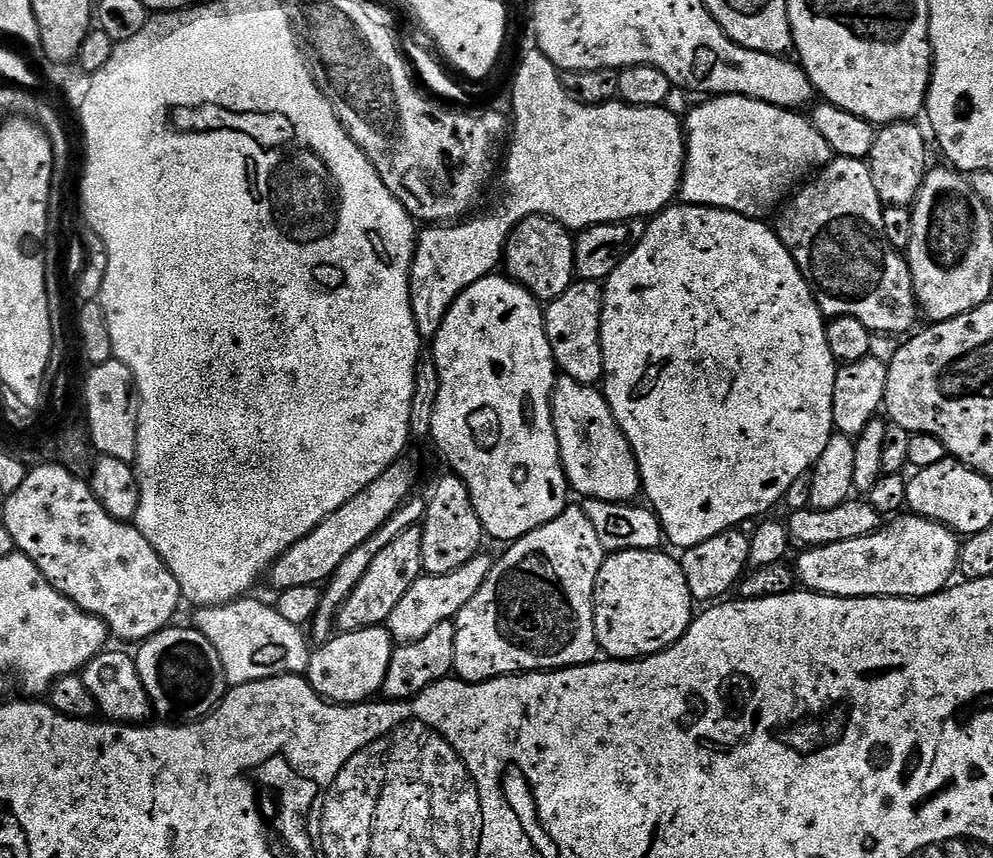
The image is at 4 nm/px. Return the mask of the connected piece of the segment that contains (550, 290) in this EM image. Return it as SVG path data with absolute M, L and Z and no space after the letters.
M528 216L508 235L508 242L502 253L502 268L537 300L551 302L566 294L566 290L574 282L575 249L573 233L563 224L549 220L546 216Z

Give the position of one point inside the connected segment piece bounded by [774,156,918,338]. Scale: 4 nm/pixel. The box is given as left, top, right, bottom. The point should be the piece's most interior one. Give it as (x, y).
(834, 228)

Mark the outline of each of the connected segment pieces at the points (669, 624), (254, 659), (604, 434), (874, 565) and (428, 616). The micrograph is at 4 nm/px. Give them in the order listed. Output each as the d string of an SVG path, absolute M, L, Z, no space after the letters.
M626 550L605 555L598 570L594 601L594 622L600 651L605 657L613 660L643 660L646 656L664 652L669 646L676 644L692 625L692 607L694 601L690 586L675 555L667 556L664 550Z
M253 598L232 600L209 608L197 607L194 627L218 650L224 676L229 685L249 684L275 676L299 676L307 673L310 640L294 622L286 622L271 604Z
M561 375L556 382L556 389L552 391L552 421L554 422L554 430L556 431L556 437L558 438L558 446L560 447L560 461L564 467L564 477L568 480L569 489L573 493L576 492L580 495L580 498L587 498L589 500L605 500L606 502L614 502L615 504L626 504L635 501L642 492L642 485L640 483L640 471L636 465L636 459L632 453L632 448L628 444L628 440L622 434L622 430L618 426L618 422L614 418L614 414L610 410L608 401L604 399L604 393L599 387L583 384L578 382L574 378L570 378L566 375Z
M900 514L895 518L889 519L877 532L872 532L862 538L850 538L850 542L834 542L830 546L821 548L809 548L801 551L800 557L794 560L794 567L799 583L809 592L820 592L824 596L845 596L845 598L858 598L859 596L903 596L905 598L919 598L922 596L936 596L943 592L945 588L953 583L960 567L960 545L957 533L952 532L944 524L939 524L933 520L927 520L925 516L915 514Z
M481 554L466 562L466 566L458 566L458 570L450 570L450 574L441 576L421 574L414 582L414 586L406 590L406 595L390 613L386 627L393 641L397 645L413 644L426 638L426 634L430 634L434 626L442 626L442 622L447 620L455 621L462 606L466 606L466 602L470 602L470 598L474 598L474 594L482 590L482 584L486 582L493 563L493 557Z

